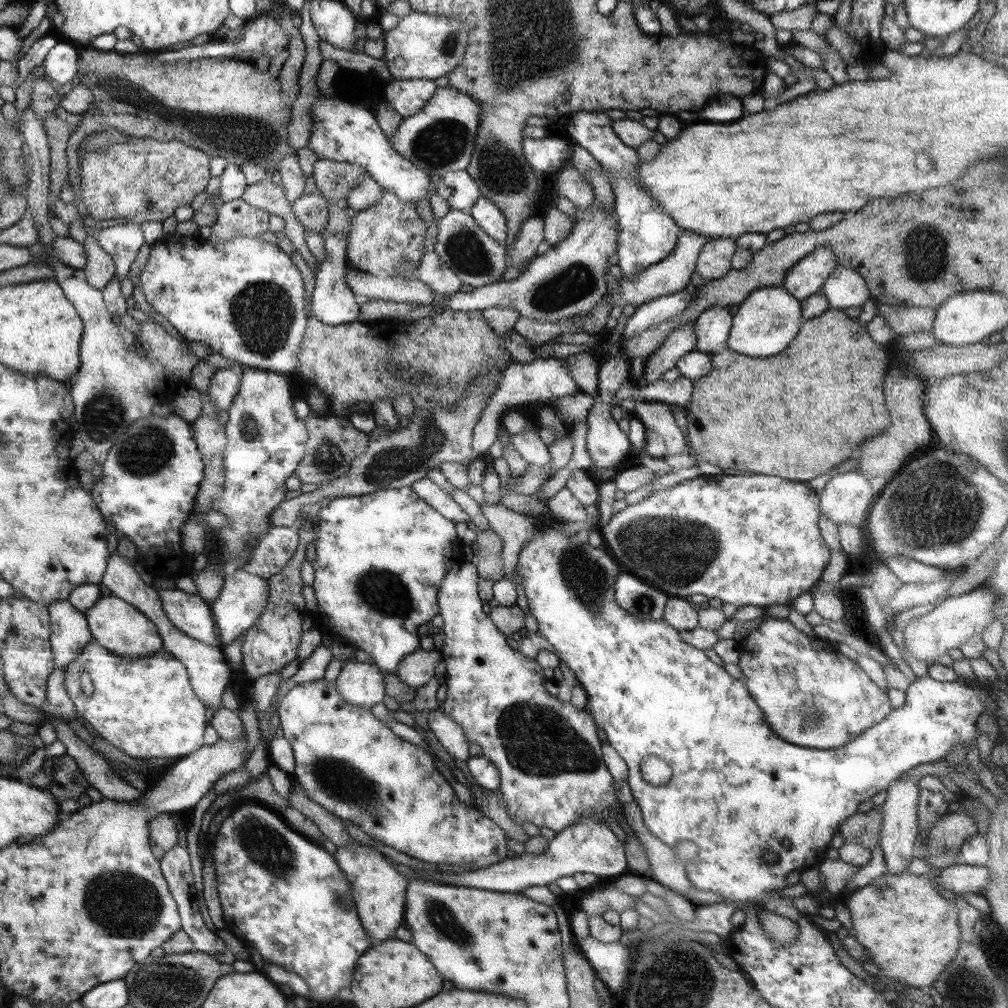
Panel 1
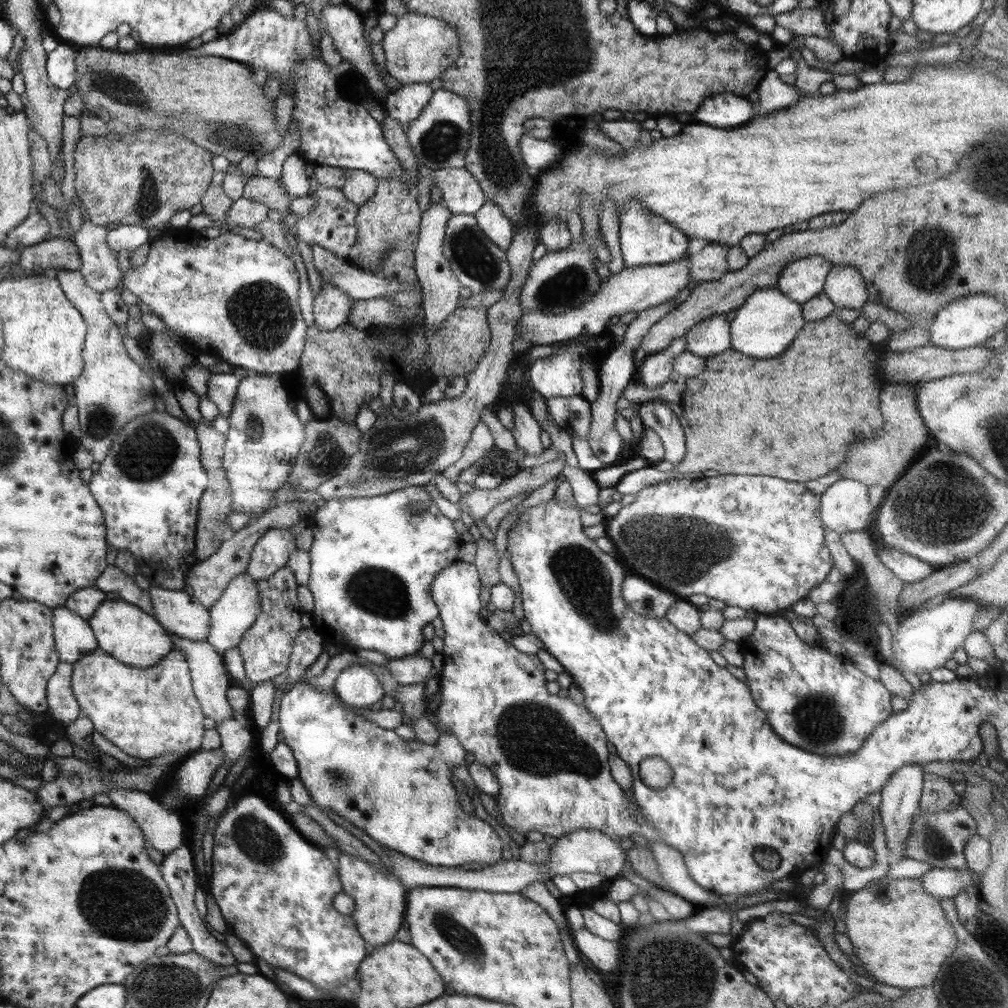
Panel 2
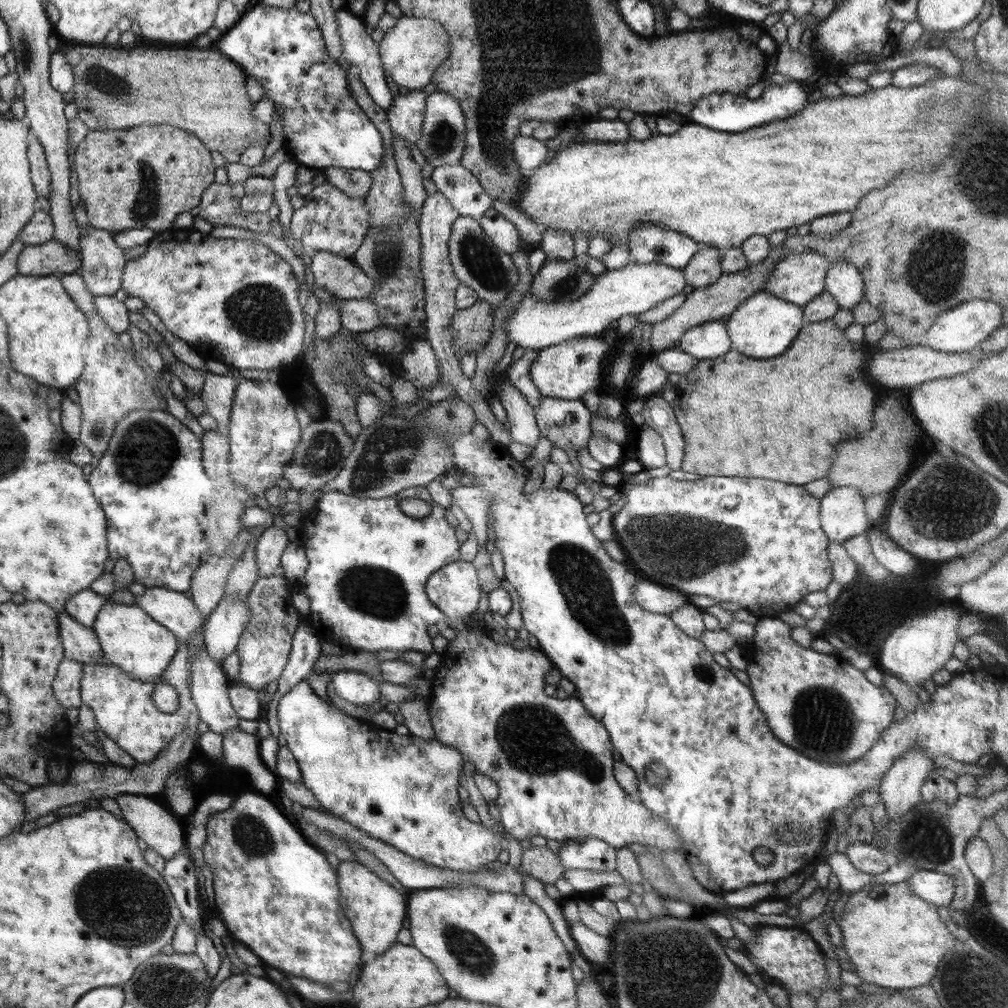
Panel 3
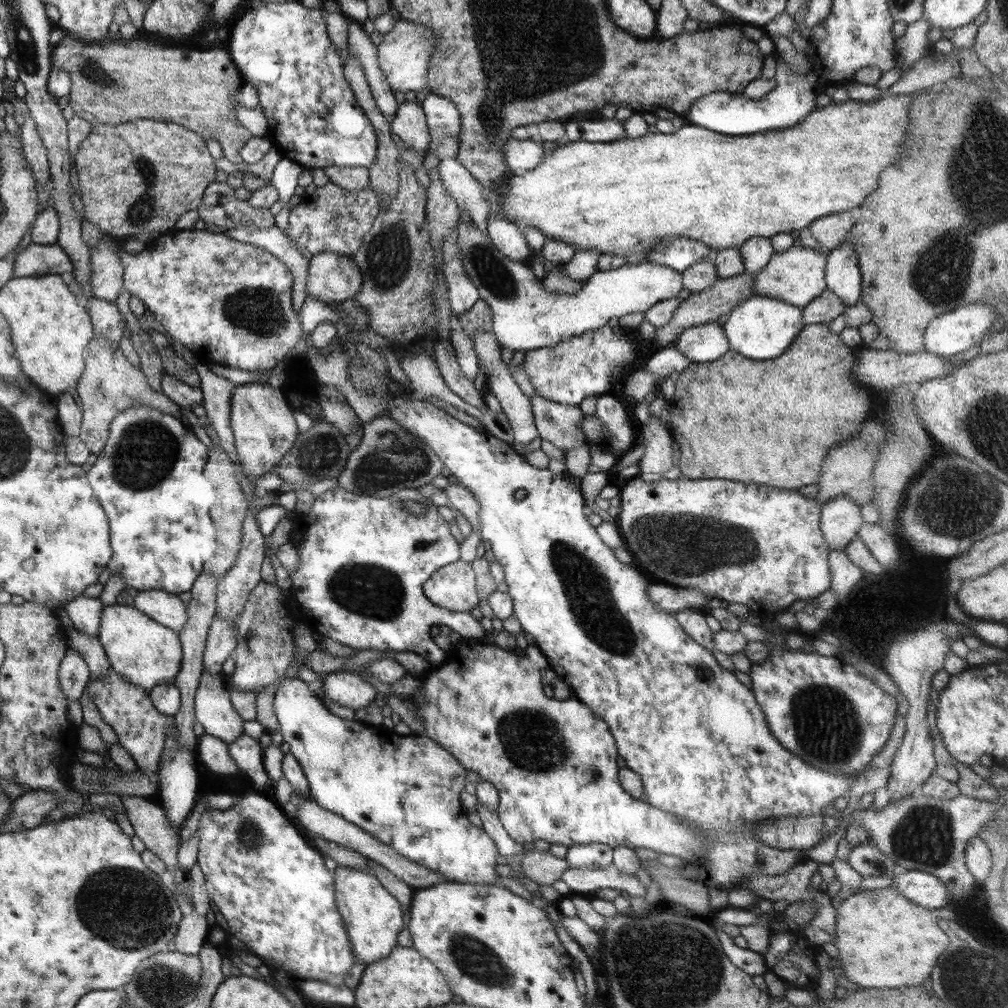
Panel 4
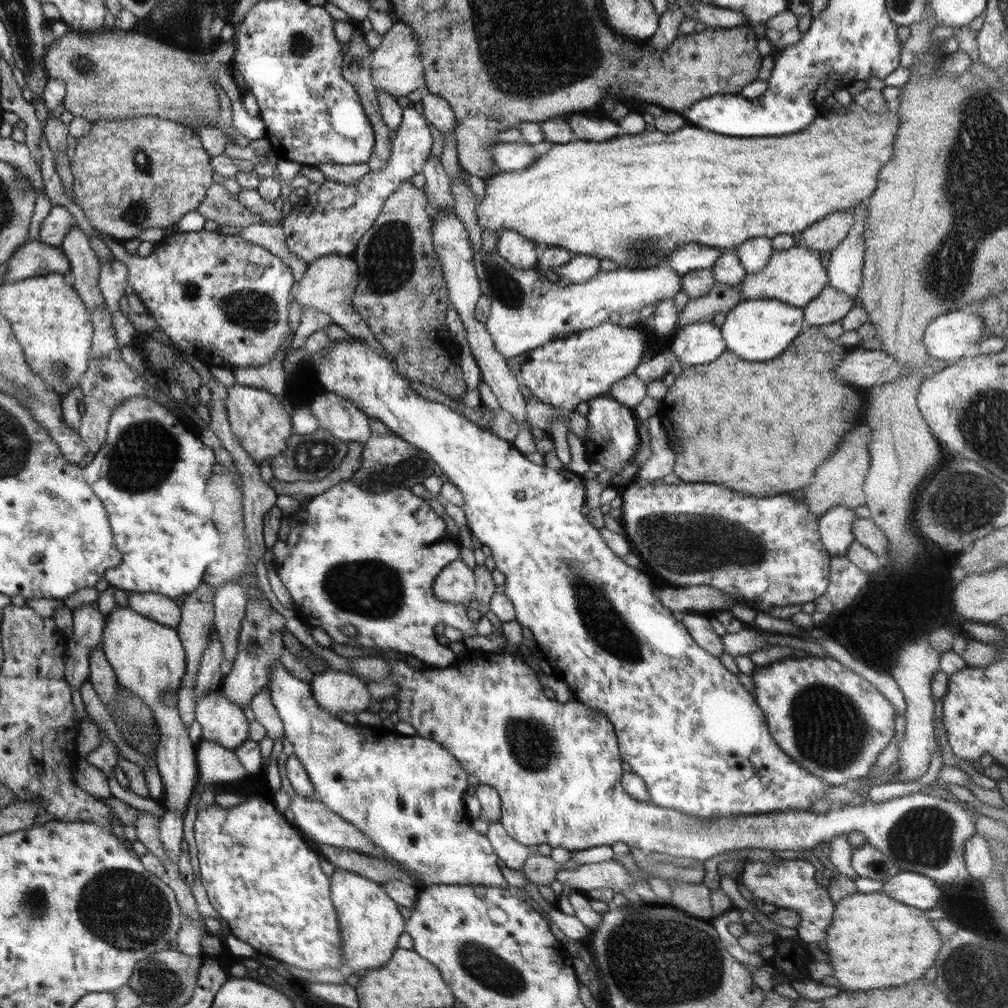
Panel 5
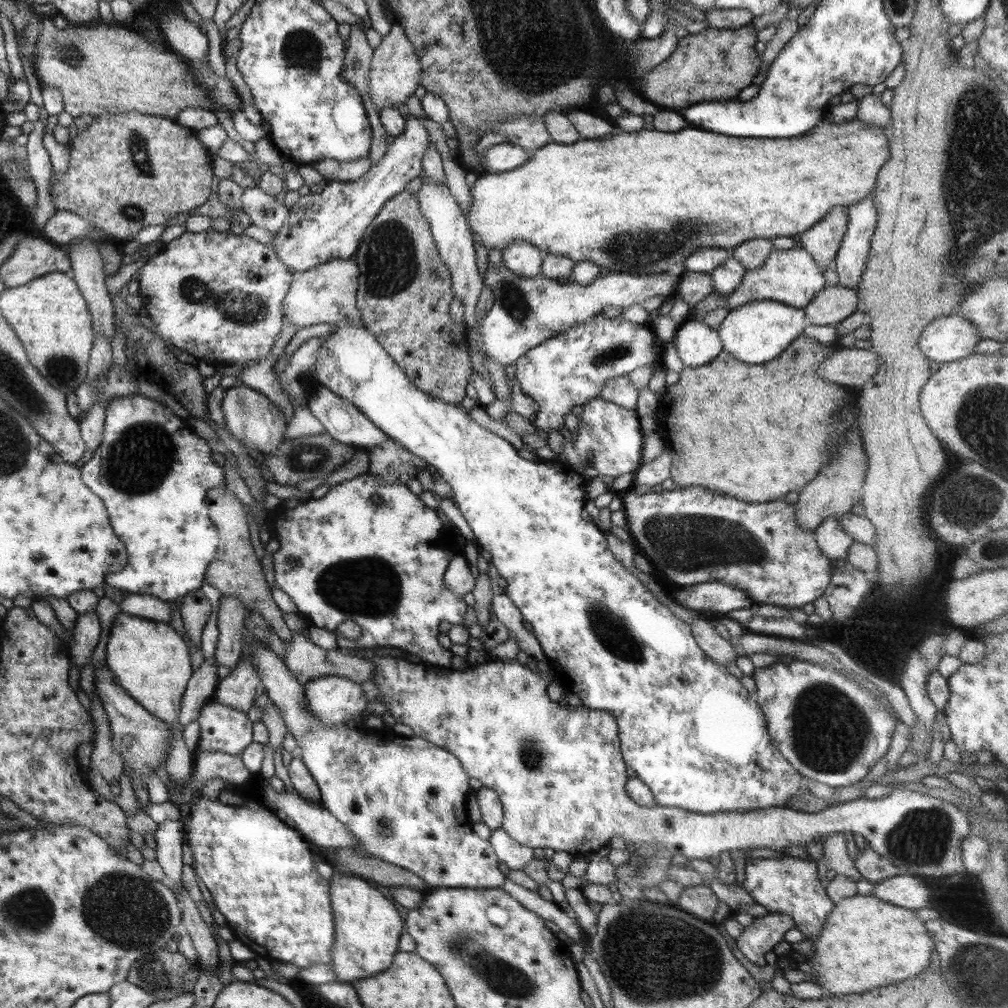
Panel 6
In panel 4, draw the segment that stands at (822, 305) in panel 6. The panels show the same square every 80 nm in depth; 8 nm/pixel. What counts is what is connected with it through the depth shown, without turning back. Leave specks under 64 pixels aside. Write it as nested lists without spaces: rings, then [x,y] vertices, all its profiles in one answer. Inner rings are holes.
[[[826,289],[818,298],[803,308],[804,325],[828,325],[845,312],[847,306],[831,290]]]

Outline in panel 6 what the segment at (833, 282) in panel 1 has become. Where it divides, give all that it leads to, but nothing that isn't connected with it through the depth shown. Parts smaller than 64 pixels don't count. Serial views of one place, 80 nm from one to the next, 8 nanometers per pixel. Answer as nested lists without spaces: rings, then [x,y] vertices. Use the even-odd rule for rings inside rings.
[[[873,195],[847,207],[849,223],[835,256],[839,285],[855,289],[861,281],[868,258],[877,212]]]

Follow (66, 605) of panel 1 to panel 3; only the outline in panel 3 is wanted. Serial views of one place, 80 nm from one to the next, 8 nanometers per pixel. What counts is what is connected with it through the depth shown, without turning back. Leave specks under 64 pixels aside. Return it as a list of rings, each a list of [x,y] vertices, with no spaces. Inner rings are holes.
[[[66,611],[59,613],[61,643],[65,647],[65,658],[81,663],[103,661],[105,656],[97,634],[92,627],[84,626]]]

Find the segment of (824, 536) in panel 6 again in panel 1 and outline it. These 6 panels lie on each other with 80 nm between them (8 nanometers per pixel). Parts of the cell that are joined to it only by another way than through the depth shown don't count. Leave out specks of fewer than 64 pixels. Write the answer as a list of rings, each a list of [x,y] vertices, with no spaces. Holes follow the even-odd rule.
[[[860,471],[836,473],[819,493],[819,507],[837,526],[865,523],[876,499],[870,479]]]

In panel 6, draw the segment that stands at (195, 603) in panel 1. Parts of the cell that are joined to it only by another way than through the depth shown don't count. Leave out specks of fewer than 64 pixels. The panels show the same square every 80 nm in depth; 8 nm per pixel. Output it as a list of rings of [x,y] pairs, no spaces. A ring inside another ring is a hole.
[[[128,593],[120,604],[122,612],[134,616],[145,617],[148,620],[168,623],[171,621],[173,610],[168,601],[159,600],[157,597]]]

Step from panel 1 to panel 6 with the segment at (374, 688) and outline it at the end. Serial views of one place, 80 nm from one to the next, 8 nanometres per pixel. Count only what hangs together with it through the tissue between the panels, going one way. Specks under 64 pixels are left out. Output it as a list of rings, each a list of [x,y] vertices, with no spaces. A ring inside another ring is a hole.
[[[325,676],[309,680],[305,685],[307,709],[314,717],[330,726],[346,725],[348,720],[360,720],[360,714],[367,708],[369,698],[364,695],[360,683],[343,676]]]

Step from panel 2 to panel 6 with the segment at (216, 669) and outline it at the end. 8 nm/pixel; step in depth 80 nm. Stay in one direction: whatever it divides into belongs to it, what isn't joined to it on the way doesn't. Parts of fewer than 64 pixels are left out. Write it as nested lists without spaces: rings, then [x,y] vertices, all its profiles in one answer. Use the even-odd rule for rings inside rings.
[[[212,697],[201,708],[197,718],[200,725],[196,751],[220,751],[240,755],[252,742],[253,722],[249,716]]]

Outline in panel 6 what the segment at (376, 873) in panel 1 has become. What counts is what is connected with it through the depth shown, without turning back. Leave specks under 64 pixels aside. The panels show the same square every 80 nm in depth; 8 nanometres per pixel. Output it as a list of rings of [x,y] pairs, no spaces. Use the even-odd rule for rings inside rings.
[[[335,870],[329,880],[329,893],[334,915],[332,968],[340,982],[352,982],[384,972],[399,952],[399,941],[405,922],[394,906],[394,900],[381,887],[358,876],[347,876]]]

